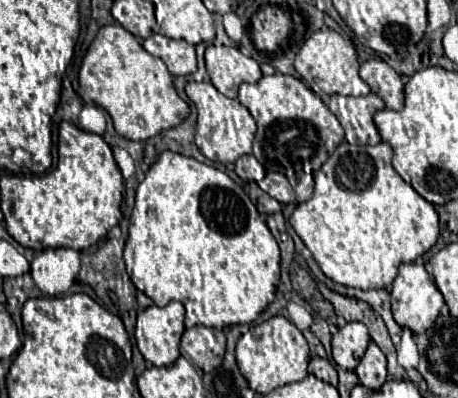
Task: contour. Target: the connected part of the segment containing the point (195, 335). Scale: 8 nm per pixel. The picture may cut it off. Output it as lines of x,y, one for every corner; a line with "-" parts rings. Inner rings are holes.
192,327
182,335
182,349
200,367
204,373
214,371
224,357
226,351
226,335
214,327

